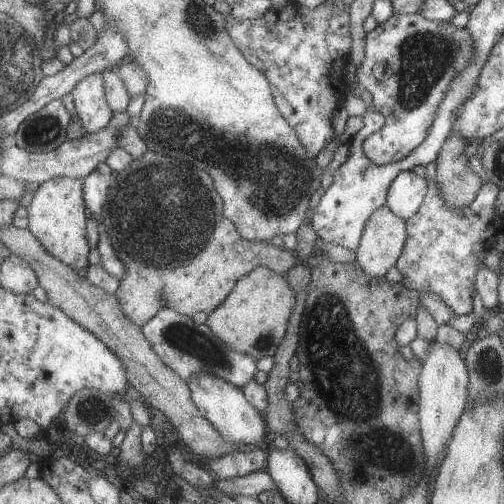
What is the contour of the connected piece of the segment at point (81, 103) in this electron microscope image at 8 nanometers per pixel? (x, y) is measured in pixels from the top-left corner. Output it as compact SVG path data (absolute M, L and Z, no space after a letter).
M93 73L79 80L79 85L73 90L78 113L78 120L91 135L107 126L113 113L106 102L105 83L101 73Z

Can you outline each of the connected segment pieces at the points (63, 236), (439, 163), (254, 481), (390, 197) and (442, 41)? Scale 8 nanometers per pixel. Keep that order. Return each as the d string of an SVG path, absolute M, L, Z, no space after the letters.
M55 178L45 182L34 193L30 211L30 230L39 238L47 252L82 273L87 267L87 240L85 240L85 206L81 200L81 179Z
M451 132L435 160L434 180L449 208L463 208L471 204L481 187L481 180L471 171L463 154L466 146L457 132Z
M266 471L251 472L247 476L231 478L227 480L215 480L213 486L217 490L221 490L227 497L233 494L241 494L242 496L249 496L256 498L261 492L269 492L269 490L277 490L273 478L269 476Z
M412 170L399 172L387 188L384 206L405 221L419 210L426 192L425 178L416 176Z
M393 12L385 22L381 22L381 24L377 24L371 32L367 32L365 34L365 46L363 47L363 59L360 64L355 68L355 78L357 79L357 85L359 90L366 90L371 95L371 106L370 108L377 112L383 119L384 124L381 126L380 130L377 130L375 133L372 133L362 144L362 150L364 156L375 165L387 165L393 162L398 162L399 160L403 160L409 156L409 152L411 150L415 150L423 140L425 140L425 136L427 136L427 132L429 131L429 126L431 126L431 122L433 122L433 118L435 118L435 110L437 110L437 104L441 102L441 98L443 98L443 94L445 94L445 90L447 90L447 86L449 86L449 82L453 80L453 76L457 76L467 64L471 64L471 60L473 60L473 54L475 54L475 50L473 50L473 42L471 42L471 36L467 34L467 30L465 28L459 29L452 26L450 22L436 22L427 20L427 18L423 18L421 14L397 14L397 12Z

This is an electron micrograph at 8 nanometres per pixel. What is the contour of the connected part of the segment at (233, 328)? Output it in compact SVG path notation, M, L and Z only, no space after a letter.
M256 267L233 286L231 293L207 315L205 325L211 334L225 342L225 347L240 354L247 354L255 361L274 357L277 346L282 343L287 322L291 318L295 298L283 275L273 273L269 268Z

